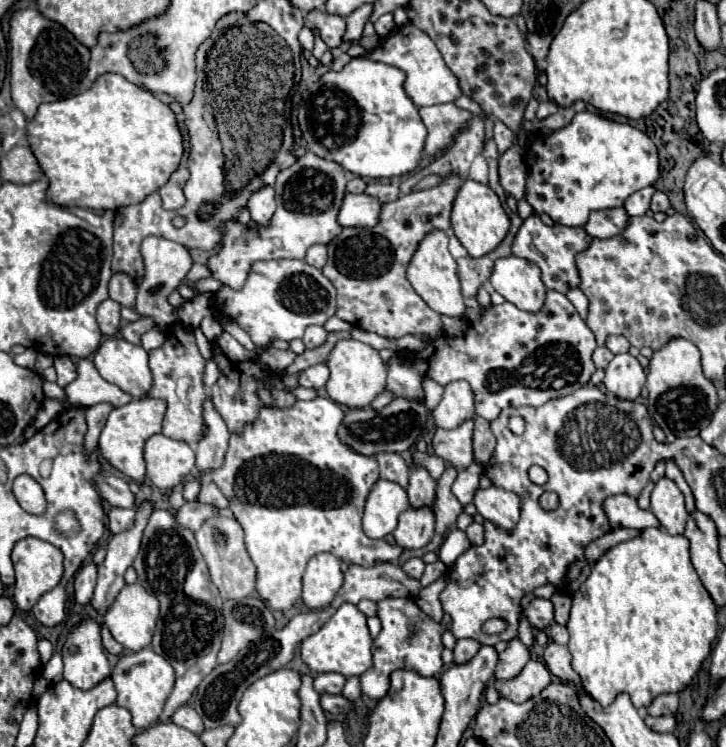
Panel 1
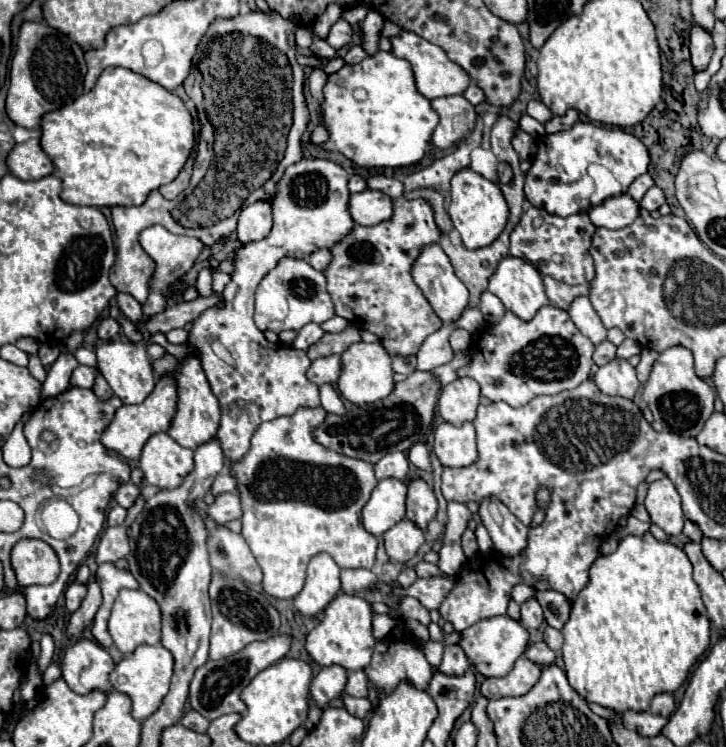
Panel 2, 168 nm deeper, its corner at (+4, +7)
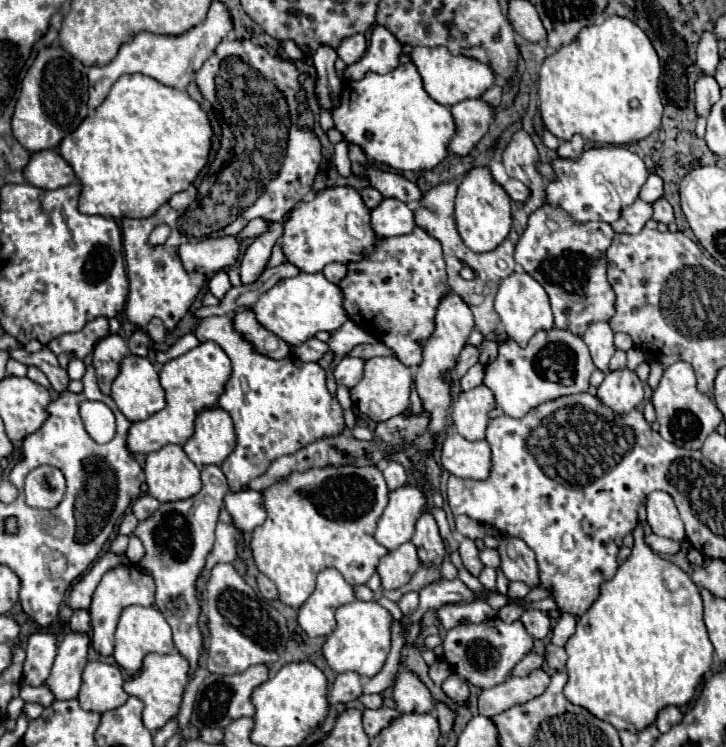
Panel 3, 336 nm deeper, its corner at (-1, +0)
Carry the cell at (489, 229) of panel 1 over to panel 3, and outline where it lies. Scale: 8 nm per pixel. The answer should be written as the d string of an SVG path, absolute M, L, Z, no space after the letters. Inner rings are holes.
M472 167L460 187L458 187L458 195L456 195L456 225L458 225L458 233L464 241L466 247L470 247L476 253L484 253L484 251L492 251L496 249L508 235L510 227L512 227L512 207L510 207L512 199L508 197L508 193L492 179L490 169L488 167Z

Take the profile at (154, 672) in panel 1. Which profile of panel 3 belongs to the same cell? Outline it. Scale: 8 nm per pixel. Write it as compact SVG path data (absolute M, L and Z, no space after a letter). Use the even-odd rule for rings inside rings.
M148 653L144 657L144 665L138 673L134 673L126 683L124 683L124 691L128 695L138 697L144 703L144 725L150 731L158 731L160 727L164 727L180 709L182 703L182 695L184 689L190 681L188 675L190 667L188 661L182 655L158 655L158 653Z

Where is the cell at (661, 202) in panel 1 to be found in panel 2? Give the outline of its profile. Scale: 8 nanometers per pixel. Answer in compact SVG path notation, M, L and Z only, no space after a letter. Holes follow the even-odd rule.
M653 186L653 188L647 190L647 194L643 196L643 200L641 200L639 204L641 204L645 210L653 212L653 210L657 210L659 206L665 204L665 194L663 194L663 190L661 190L659 186Z

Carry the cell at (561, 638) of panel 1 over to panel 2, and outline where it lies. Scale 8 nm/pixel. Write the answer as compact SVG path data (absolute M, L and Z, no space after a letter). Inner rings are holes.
M547 626L545 632L543 632L543 640L553 648L553 650L559 650L563 646L563 634L561 630L553 628L553 626Z

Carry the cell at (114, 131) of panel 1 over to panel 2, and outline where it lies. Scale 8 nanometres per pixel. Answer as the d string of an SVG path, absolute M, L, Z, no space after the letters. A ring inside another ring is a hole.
M105 68L93 90L41 120L41 148L63 180L61 200L83 206L139 206L151 190L175 180L195 144L193 120L185 104L163 86L127 70Z

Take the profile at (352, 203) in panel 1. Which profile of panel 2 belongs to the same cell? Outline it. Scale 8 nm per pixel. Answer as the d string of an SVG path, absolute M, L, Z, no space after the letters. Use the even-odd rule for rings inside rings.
M363 190L357 194L351 194L349 198L349 214L355 224L359 226L373 226L387 218L391 218L391 198L377 190Z

